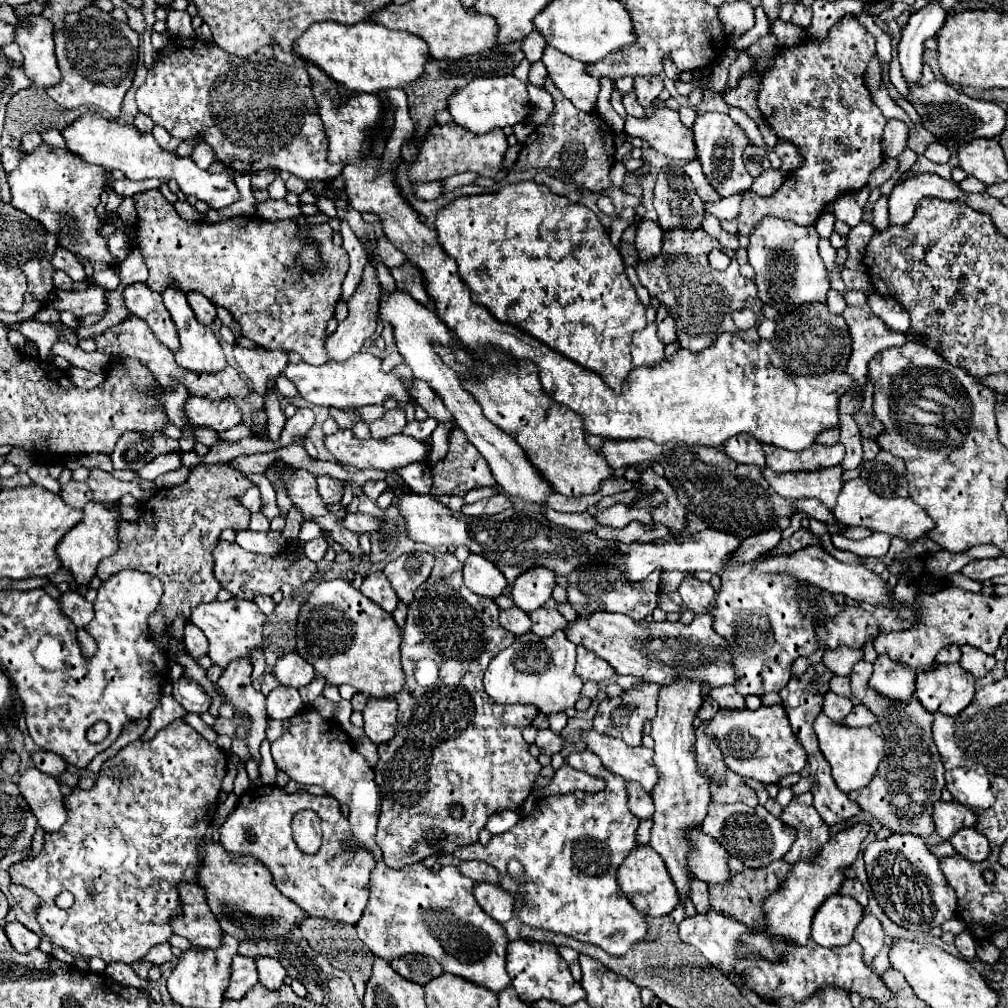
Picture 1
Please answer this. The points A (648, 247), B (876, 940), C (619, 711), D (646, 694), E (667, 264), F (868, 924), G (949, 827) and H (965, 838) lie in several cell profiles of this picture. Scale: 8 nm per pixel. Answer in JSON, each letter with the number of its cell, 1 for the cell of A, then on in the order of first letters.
{"A":1,"B":2,"C":3,"D":3,"E":4,"F":2,"G":5,"H":6}

